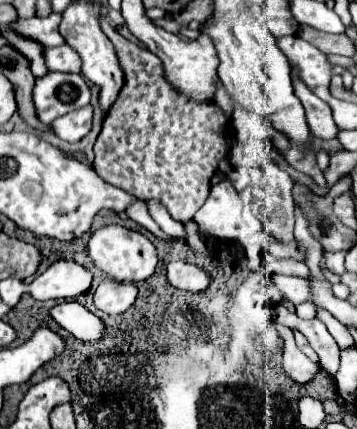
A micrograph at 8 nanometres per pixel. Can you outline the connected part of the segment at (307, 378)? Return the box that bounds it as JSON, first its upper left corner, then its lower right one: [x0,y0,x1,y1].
[277,324,321,384]

